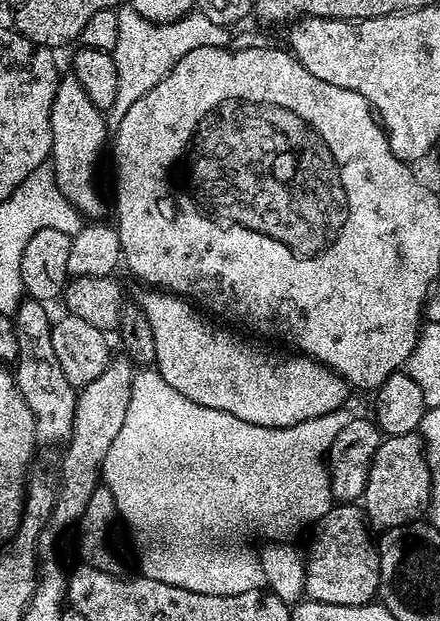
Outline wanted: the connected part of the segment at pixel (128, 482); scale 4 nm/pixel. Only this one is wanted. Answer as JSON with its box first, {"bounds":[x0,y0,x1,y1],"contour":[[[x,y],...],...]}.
{"bounds":[101,367,333,595],"contour":[[[143,367],[136,372],[133,379],[129,411],[125,414],[125,423],[121,423],[121,432],[116,435],[113,444],[109,447],[109,455],[105,455],[101,481],[109,491],[113,491],[113,499],[119,508],[121,521],[124,521],[135,532],[135,541],[139,544],[139,565],[143,568],[140,569],[142,576],[201,595],[241,595],[245,591],[262,589],[267,584],[256,546],[250,545],[254,537],[263,537],[259,539],[294,538],[294,533],[302,525],[310,526],[320,521],[333,508],[331,474],[327,472],[327,451],[332,443],[329,415],[321,415],[317,419],[305,419],[305,423],[297,423],[280,429],[245,423],[245,419],[237,419],[237,415],[229,415],[213,407],[201,407],[201,403],[193,403],[193,399],[185,399],[185,395],[173,391],[173,387],[169,387],[169,383],[161,379],[158,369]]]}

